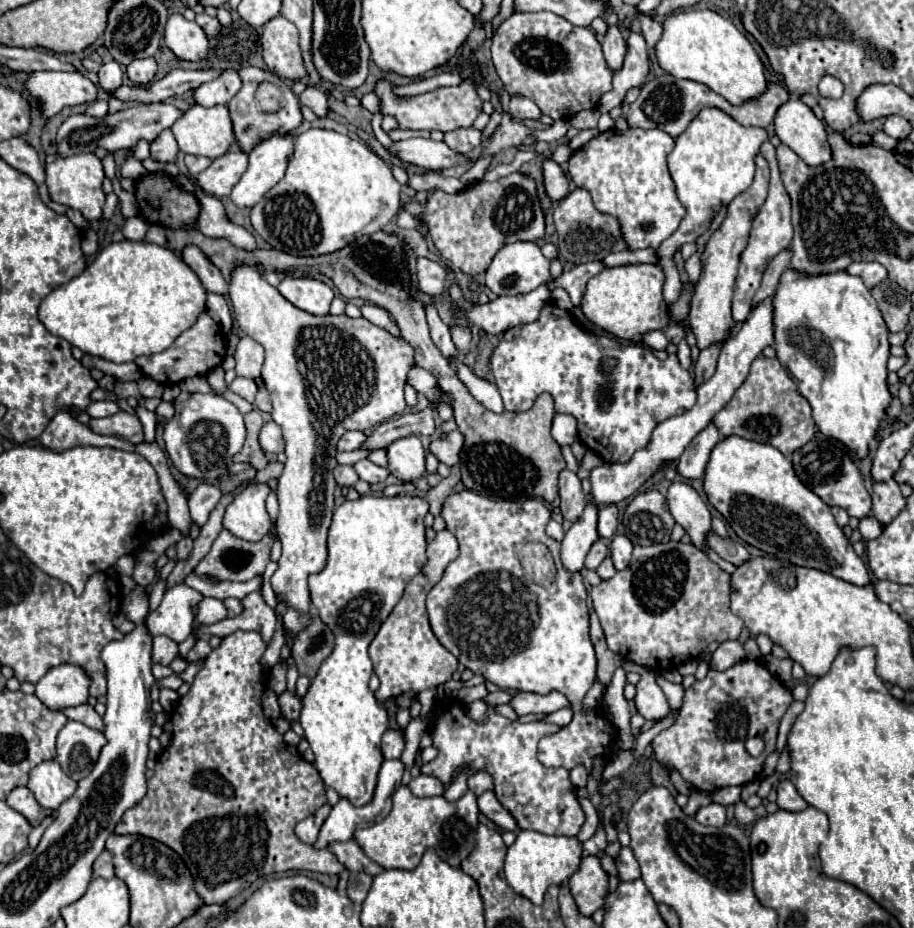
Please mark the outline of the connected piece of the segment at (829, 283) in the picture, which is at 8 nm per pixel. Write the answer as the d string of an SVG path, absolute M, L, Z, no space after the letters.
M788 268L782 274L780 286L774 294L774 340L780 364L796 382L798 394L804 396L812 406L816 428L824 436L848 446L856 458L866 458L868 442L876 436L880 422L892 404L892 394L886 382L886 362L890 356L888 328L884 326L884 318L876 306L876 300L864 282L858 276L850 276L848 272L810 278Z

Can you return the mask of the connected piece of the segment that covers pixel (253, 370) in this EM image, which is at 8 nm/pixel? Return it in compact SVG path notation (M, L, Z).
M242 336L236 346L236 374L246 378L260 378L264 364L264 348L250 336Z

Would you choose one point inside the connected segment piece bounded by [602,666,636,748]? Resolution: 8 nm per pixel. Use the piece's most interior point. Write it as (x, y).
(614, 702)

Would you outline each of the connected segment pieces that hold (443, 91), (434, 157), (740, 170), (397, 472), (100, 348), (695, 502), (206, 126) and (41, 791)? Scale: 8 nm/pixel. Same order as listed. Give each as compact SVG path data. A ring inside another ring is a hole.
M478 64L474 72L468 78L464 78L462 84L458 86L444 86L418 96L400 98L394 94L394 84L382 78L376 82L374 92L380 98L380 114L394 116L398 120L398 128L402 130L458 130L458 128L470 128L474 118L482 112L482 100L476 92L478 82L482 80L484 80L484 70Z
M410 138L404 142L396 142L392 154L402 162L424 166L430 170L444 170L470 164L470 160L464 154L456 154L452 148L448 148L446 142L434 142L426 138Z
M720 108L700 110L700 114L690 122L690 126L676 138L676 146L668 156L668 170L676 184L678 198L686 208L686 216L680 222L680 228L656 248L658 256L656 264L666 274L666 284L664 284L666 304L672 304L682 288L674 254L680 250L682 244L692 242L702 232L706 232L710 220L714 218L716 210L722 204L728 204L734 196L738 196L752 184L756 168L754 158L766 138L768 134L764 128L752 128L752 126L746 128L740 122L736 122L732 116L724 114Z
M408 436L388 446L388 468L390 474L402 482L414 482L426 476L426 454L418 436Z
M124 240L102 248L96 260L80 276L52 290L42 300L38 316L54 336L68 340L86 354L112 362L132 362L138 356L150 356L170 348L184 330L196 324L198 316L206 310L206 300L208 292L204 290L200 278L174 250L144 240Z
M672 482L666 500L670 514L682 528L686 528L692 544L698 548L708 548L708 542L704 542L704 534L712 530L712 514L700 494L684 482Z
M194 104L174 122L172 132L182 152L212 160L224 156L236 142L226 106L202 108Z
M48 760L30 772L28 788L40 806L46 810L58 810L74 794L76 782L62 772L56 760Z

